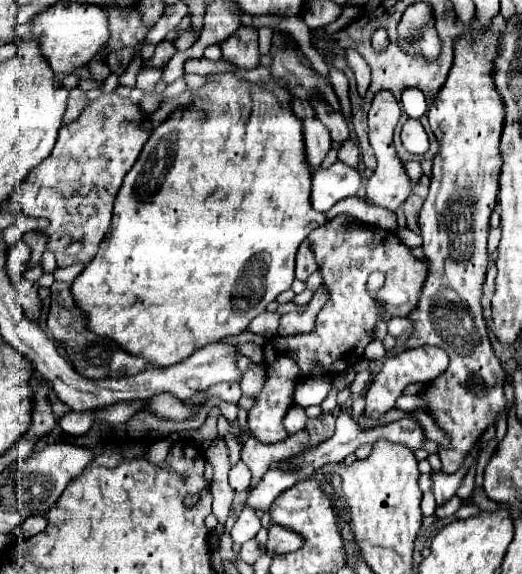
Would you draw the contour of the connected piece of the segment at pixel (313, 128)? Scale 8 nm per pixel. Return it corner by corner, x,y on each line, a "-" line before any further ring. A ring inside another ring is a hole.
316,118
302,120
304,126
304,148
306,148
306,160
312,168
320,166
330,150
330,136
328,130
320,124

